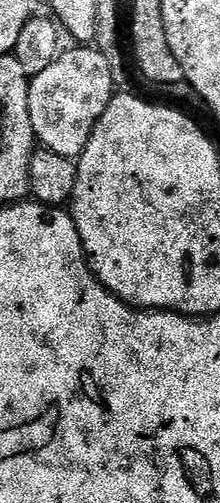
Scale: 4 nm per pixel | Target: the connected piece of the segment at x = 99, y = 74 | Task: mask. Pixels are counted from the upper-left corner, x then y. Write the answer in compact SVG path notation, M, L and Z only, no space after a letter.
M88 44L76 49L80 50L65 49L45 71L35 75L28 95L37 143L43 149L58 152L58 156L79 159L102 112L112 103L114 87L106 56Z

